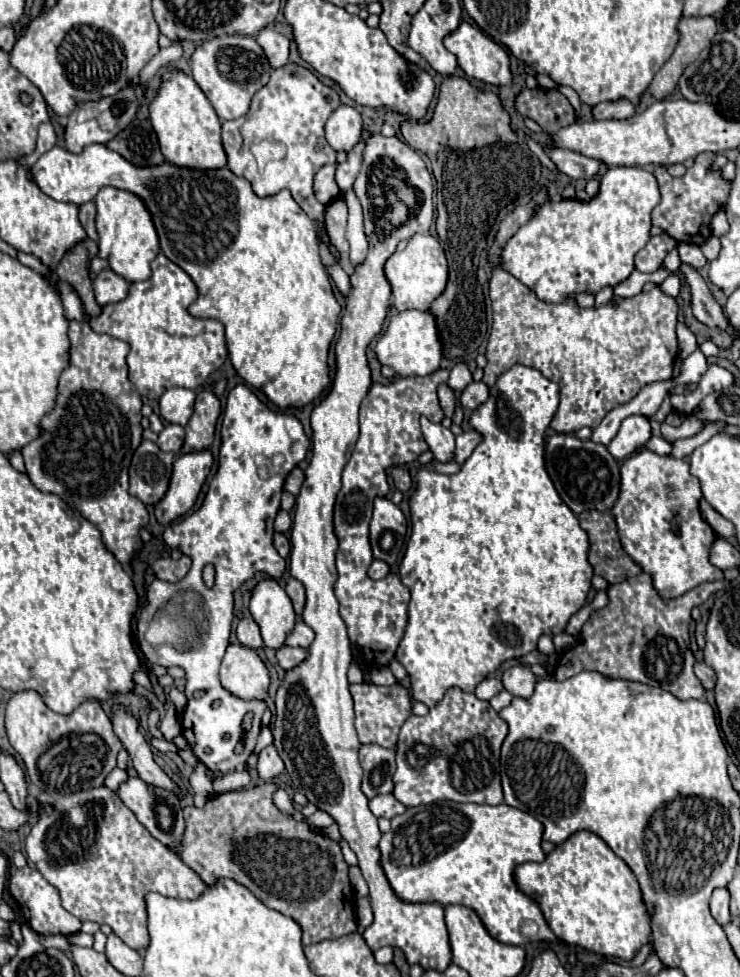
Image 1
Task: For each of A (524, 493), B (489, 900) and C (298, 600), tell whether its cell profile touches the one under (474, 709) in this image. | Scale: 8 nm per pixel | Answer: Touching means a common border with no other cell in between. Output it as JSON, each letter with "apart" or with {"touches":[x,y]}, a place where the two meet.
{"A":{"touches":[447,689]},"B":{"touches":[455,801]},"C":"apart"}

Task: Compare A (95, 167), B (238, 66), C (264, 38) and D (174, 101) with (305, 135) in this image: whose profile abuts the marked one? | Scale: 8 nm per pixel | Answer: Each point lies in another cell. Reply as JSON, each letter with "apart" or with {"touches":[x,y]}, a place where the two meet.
{"A":{"touches":[272,194]},"B":{"touches":[250,100]},"C":{"touches":[280,66]},"D":{"touches":[222,144]}}

